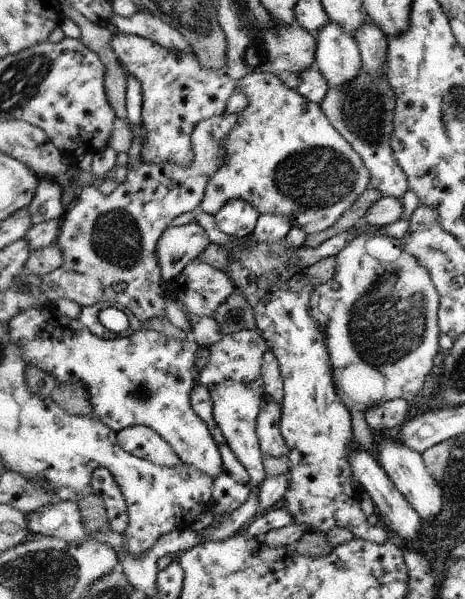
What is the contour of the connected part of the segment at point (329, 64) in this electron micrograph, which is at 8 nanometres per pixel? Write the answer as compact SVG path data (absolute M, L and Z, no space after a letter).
M329 22L315 33L318 51L314 66L332 87L351 82L362 69L362 50L356 40L339 23Z

